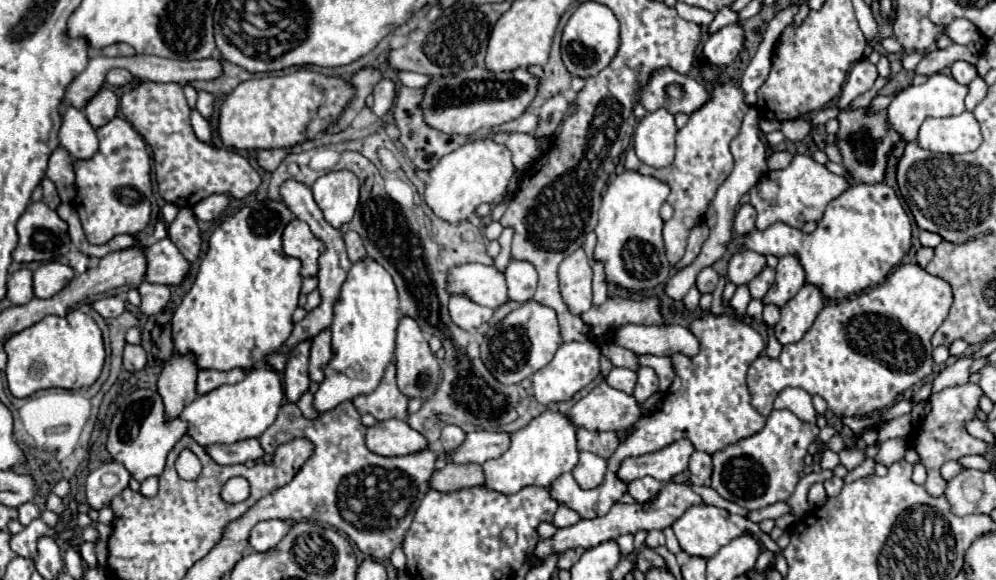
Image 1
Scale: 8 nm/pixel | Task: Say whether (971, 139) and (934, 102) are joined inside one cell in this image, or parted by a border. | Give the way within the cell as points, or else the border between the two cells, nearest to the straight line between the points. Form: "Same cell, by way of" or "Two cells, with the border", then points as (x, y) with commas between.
Two cells, with the border (917, 141), (920, 126), (924, 123), (924, 120), (927, 120), (929, 117), (955, 116), (967, 111)

